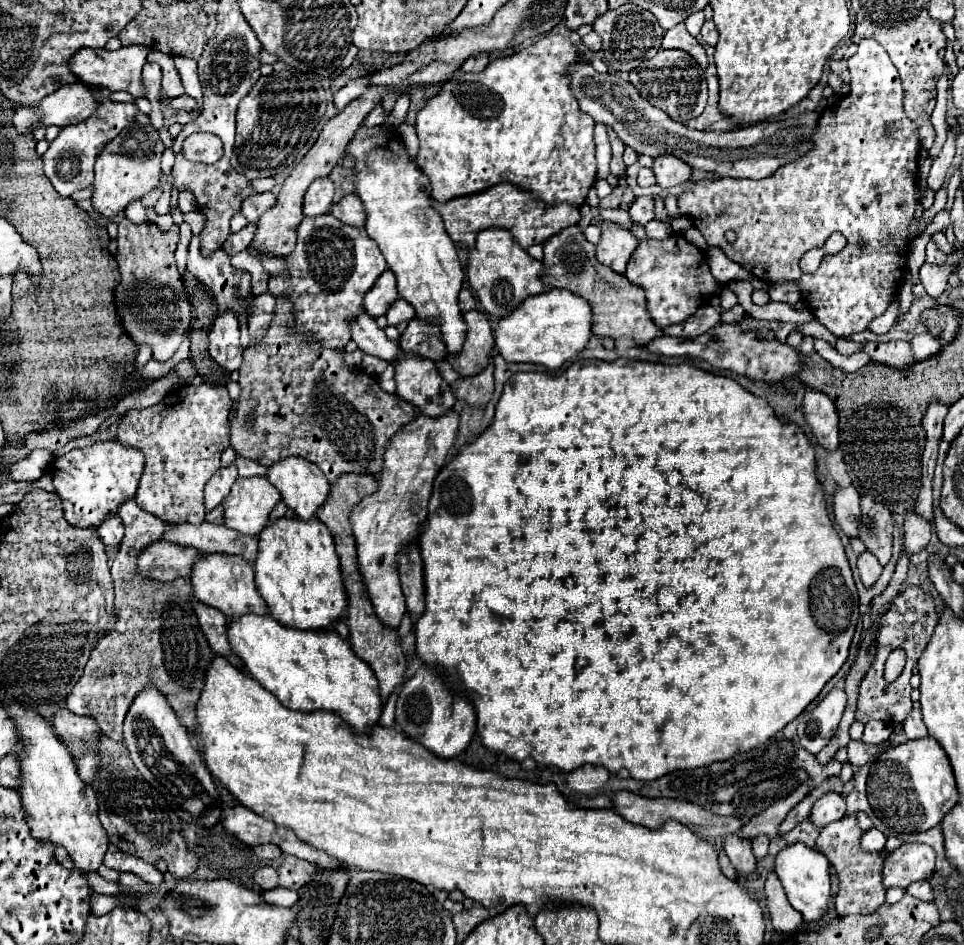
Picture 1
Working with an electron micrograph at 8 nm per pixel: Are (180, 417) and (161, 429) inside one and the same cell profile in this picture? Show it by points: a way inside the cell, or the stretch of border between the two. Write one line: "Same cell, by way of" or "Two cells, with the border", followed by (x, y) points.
Same cell, by way of (180, 425)

